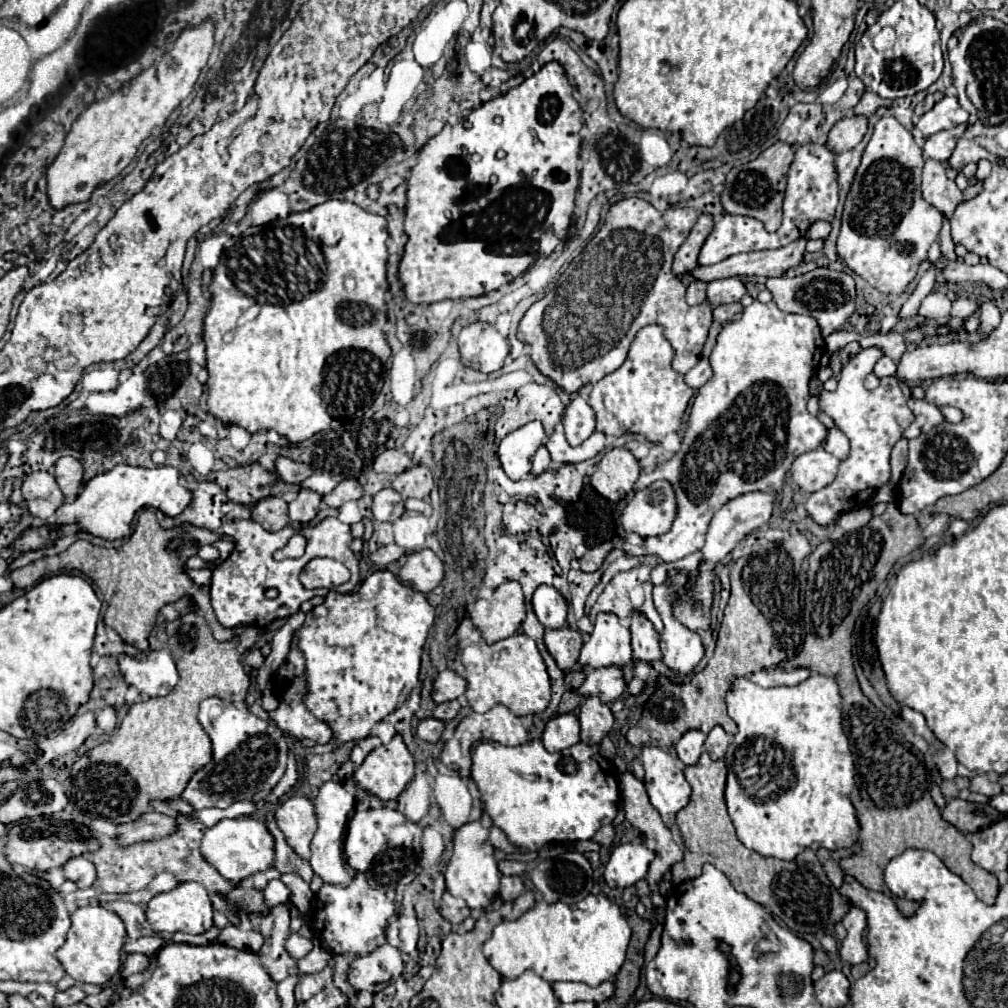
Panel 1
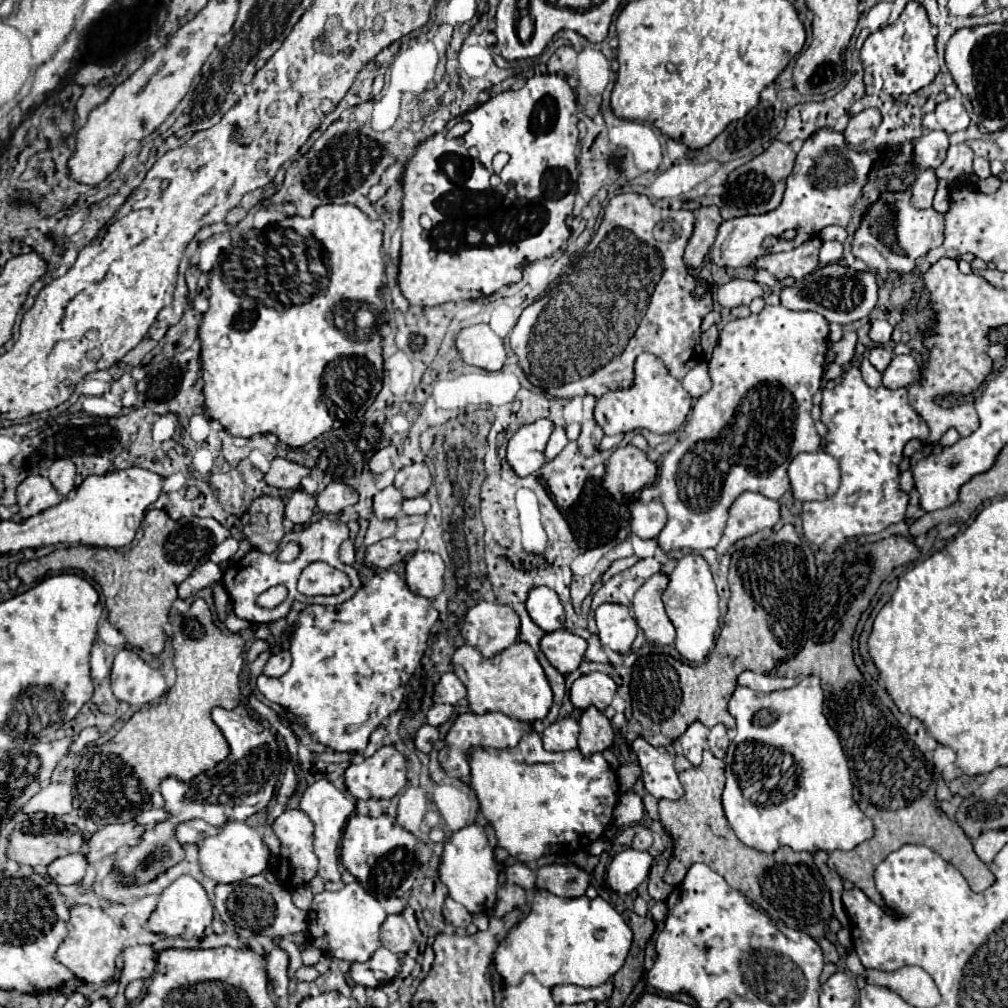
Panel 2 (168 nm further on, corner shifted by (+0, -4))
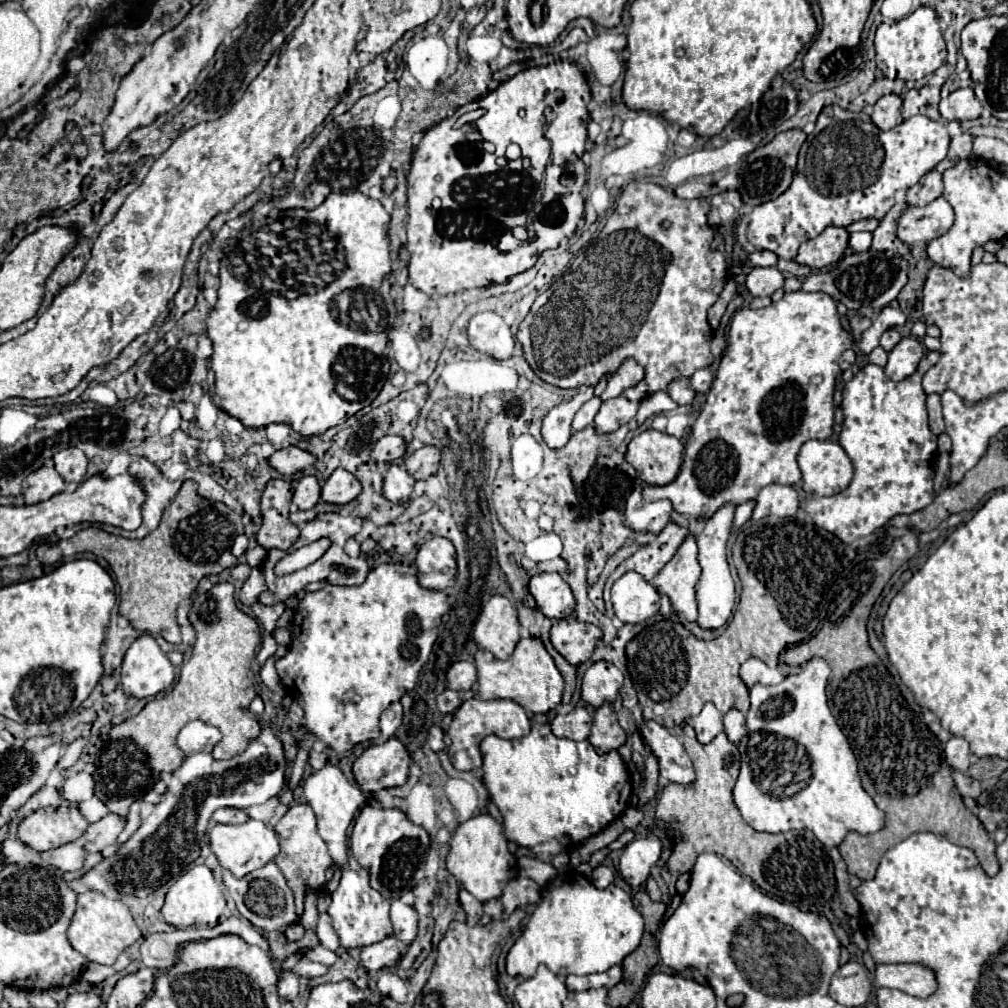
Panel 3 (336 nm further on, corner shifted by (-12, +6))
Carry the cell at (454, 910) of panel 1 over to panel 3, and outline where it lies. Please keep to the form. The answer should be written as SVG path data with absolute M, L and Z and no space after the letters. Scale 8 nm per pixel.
M460 889L460 903L468 915L468 923L478 923L482 919L484 915L482 903L474 895L470 895L466 889Z

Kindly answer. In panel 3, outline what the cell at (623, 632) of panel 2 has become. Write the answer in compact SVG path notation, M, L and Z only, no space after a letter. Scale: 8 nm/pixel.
M630 571L612 585L612 603L622 623L638 623L658 613L660 593L640 573Z

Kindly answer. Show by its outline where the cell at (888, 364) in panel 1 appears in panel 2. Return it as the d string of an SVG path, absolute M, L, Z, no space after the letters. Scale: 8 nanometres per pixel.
M874 347L874 349L870 351L868 359L870 359L870 363L882 373L882 371L886 371L886 367L888 367L890 361L892 361L892 351L886 349L886 347Z

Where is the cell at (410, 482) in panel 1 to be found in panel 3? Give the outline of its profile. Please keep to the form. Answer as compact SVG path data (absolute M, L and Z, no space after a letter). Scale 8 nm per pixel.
M424 445L406 457L404 467L414 479L426 479L438 471L440 449L434 445Z

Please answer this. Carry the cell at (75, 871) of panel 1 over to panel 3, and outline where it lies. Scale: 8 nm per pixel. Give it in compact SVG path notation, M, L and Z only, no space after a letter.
M78 841L60 845L56 849L40 853L40 855L48 865L58 867L62 871L78 871L78 869L82 869L82 863L84 863L84 849Z

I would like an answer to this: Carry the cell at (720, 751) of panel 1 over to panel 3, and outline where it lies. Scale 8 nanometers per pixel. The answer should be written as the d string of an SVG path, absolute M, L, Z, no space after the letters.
M730 709L724 715L724 733L732 743L738 743L746 735L746 715L738 709Z

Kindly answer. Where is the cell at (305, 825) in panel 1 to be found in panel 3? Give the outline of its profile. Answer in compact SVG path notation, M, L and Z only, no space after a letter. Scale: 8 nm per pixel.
M294 805L288 809L288 813L274 825L274 831L280 839L280 853L274 859L282 875L286 877L286 883L290 885L294 899L296 899L296 913L302 915L304 911L304 897L308 893L320 893L326 885L326 869L332 867L332 857L328 855L326 843L316 833L316 815L310 809L310 805Z

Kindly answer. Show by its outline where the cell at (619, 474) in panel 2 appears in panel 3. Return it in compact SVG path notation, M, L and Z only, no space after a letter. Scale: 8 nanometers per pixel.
M646 429L628 443L626 461L648 485L666 485L674 481L682 465L684 445L680 439Z

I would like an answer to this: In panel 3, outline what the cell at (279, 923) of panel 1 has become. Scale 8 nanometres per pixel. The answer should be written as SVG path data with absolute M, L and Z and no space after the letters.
M284 971L278 983L278 995L282 1001L296 1001L298 997L298 977L292 971Z

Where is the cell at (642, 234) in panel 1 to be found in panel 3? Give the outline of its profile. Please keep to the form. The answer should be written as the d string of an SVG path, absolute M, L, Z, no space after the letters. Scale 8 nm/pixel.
M628 183L612 217L588 245L584 257L576 255L570 269L536 297L530 313L520 323L516 337L522 343L524 357L532 371L550 385L574 389L580 385L596 385L604 373L612 375L626 357L634 357L646 369L646 377L628 389L624 397L642 401L656 391L666 391L670 381L690 377L694 371L710 367L714 363L710 353L714 333L706 313L726 285L728 269L724 255L716 249L710 251L714 229L708 225L708 211L710 203L706 199L688 201L654 183Z

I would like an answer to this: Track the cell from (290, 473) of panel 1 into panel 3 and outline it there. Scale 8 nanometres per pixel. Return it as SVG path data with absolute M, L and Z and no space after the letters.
M286 447L286 449L274 451L274 455L268 459L268 463L282 475L296 475L306 467L314 465L314 461L316 457L300 447Z

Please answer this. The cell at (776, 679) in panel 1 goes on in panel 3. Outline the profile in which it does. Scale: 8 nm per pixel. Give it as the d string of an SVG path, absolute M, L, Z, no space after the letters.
M748 659L742 667L740 667L740 679L746 683L746 687L750 685L756 685L756 683L762 683L762 685L776 685L784 679L786 675L776 671L776 669L770 669L764 661L760 659Z

